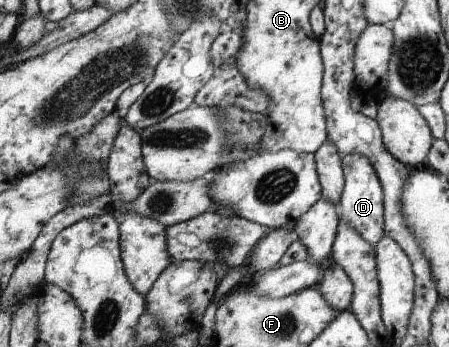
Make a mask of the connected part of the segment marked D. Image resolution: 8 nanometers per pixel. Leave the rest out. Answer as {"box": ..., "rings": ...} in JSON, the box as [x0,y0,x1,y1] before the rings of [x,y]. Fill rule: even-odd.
{"box":[340,152,386,246],"rings":[[[352,152],[342,160],[346,173],[346,184],[340,214],[353,229],[359,229],[359,233],[375,246],[386,236],[386,209],[382,181],[369,157]]]}

